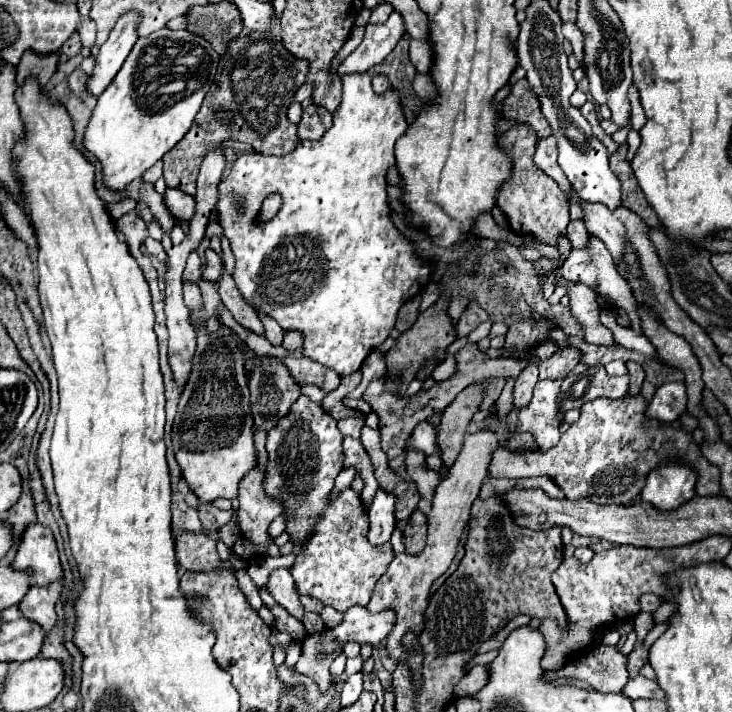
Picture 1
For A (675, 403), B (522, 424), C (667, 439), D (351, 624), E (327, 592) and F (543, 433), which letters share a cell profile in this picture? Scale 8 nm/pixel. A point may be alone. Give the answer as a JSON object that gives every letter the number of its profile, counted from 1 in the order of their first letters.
{"A":1,"B":2,"C":3,"D":4,"E":5,"F":2}

